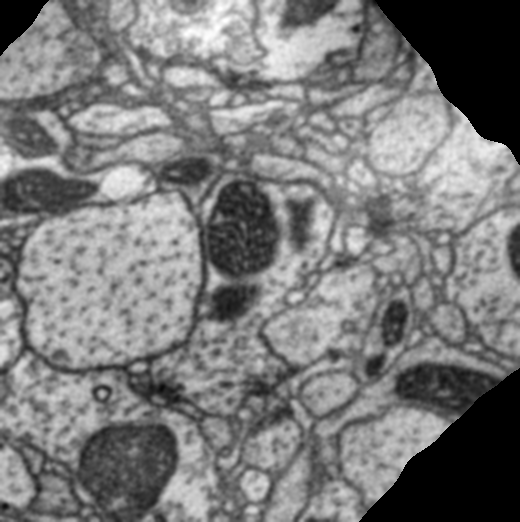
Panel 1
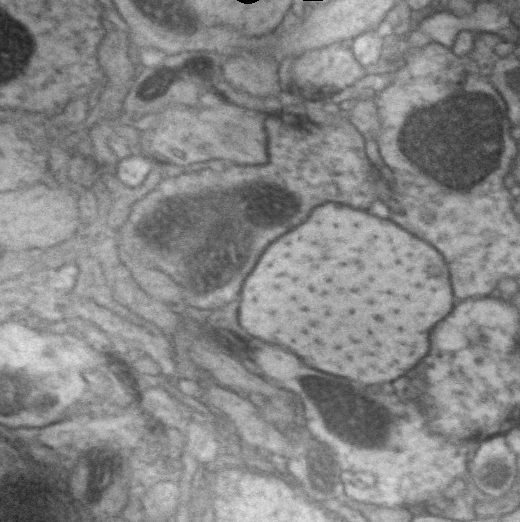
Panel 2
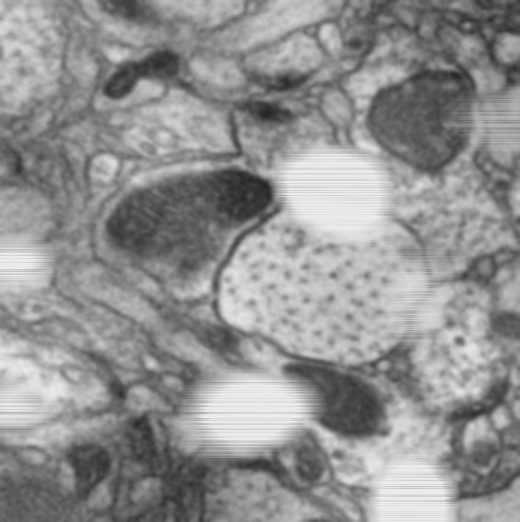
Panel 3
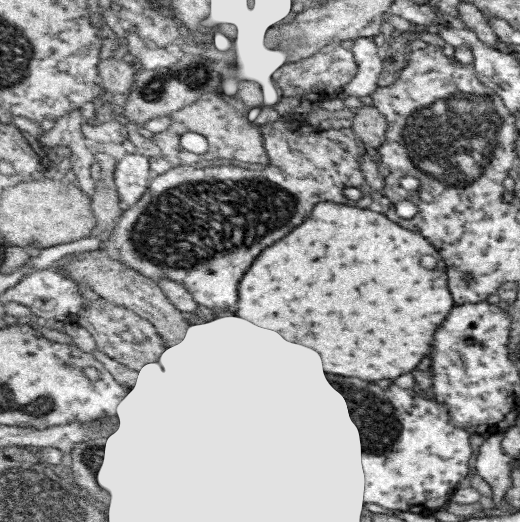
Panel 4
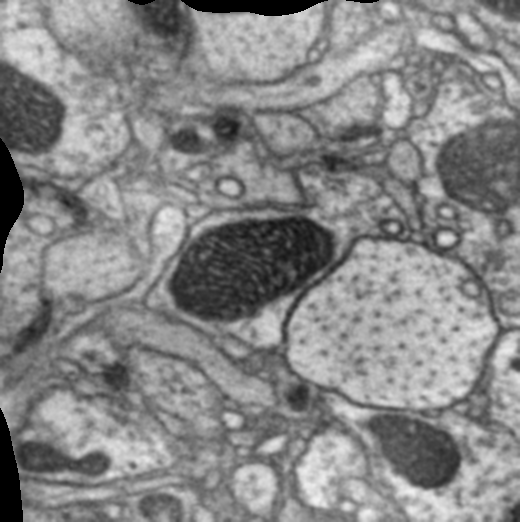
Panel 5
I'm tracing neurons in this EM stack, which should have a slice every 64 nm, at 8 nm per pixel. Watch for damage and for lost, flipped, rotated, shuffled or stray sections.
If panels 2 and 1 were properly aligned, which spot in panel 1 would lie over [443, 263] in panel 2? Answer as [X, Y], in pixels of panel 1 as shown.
[59, 366]

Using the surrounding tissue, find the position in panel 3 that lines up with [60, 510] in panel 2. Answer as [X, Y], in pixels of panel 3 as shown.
[49, 510]

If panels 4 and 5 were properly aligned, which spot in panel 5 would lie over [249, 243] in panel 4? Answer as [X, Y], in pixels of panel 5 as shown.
[292, 284]

